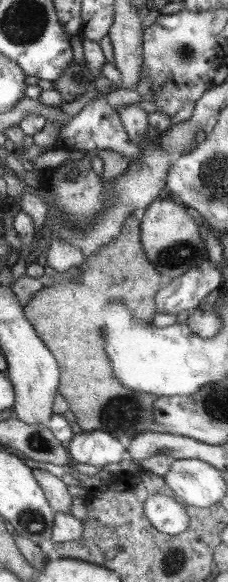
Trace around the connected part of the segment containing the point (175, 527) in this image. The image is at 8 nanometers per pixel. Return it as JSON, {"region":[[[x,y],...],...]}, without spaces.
{"region":[[[149,495],[143,504],[145,515],[157,523],[157,530],[172,536],[185,532],[191,526],[191,514],[185,505],[174,498],[164,495]]]}

